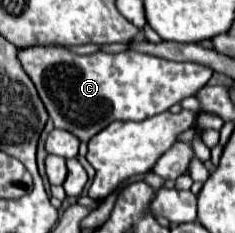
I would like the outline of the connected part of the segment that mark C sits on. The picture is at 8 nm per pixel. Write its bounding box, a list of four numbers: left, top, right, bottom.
[19,46,211,142]

